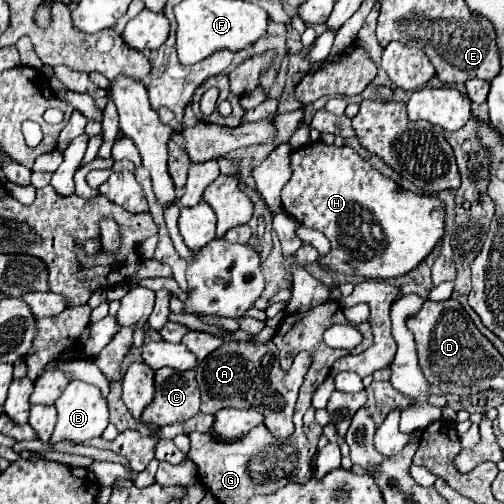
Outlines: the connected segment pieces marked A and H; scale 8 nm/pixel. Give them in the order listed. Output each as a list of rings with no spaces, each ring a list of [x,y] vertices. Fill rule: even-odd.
[[[224,342],[216,352],[208,354],[196,368],[196,380],[202,390],[202,412],[204,414],[216,414],[218,410],[232,406],[232,408],[258,408],[264,414],[264,424],[276,438],[288,438],[294,432],[292,424],[292,414],[294,414],[294,404],[298,400],[298,390],[304,382],[304,376],[312,364],[312,358],[308,352],[300,352],[296,356],[294,366],[286,372],[280,368],[276,360],[278,348],[272,342]]]
[[[312,142],[290,154],[290,168],[292,176],[280,194],[282,206],[298,224],[314,228],[330,240],[330,254],[318,260],[326,268],[364,278],[396,278],[416,268],[444,234],[444,204],[440,200],[402,190],[396,182],[384,178],[348,146]]]

